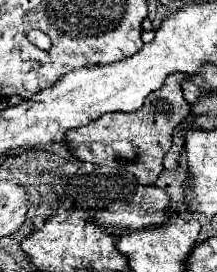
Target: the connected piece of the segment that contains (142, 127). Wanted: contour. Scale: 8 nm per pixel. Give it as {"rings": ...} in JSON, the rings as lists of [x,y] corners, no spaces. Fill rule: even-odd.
{"rings":[[[170,75],[162,89],[146,97],[140,111],[102,115],[98,121],[66,133],[66,139],[80,161],[130,171],[140,181],[140,185],[151,186],[164,169],[162,159],[172,147],[176,125],[180,125],[188,115],[192,115],[192,107],[182,97],[180,81],[176,81],[176,75]]]}

